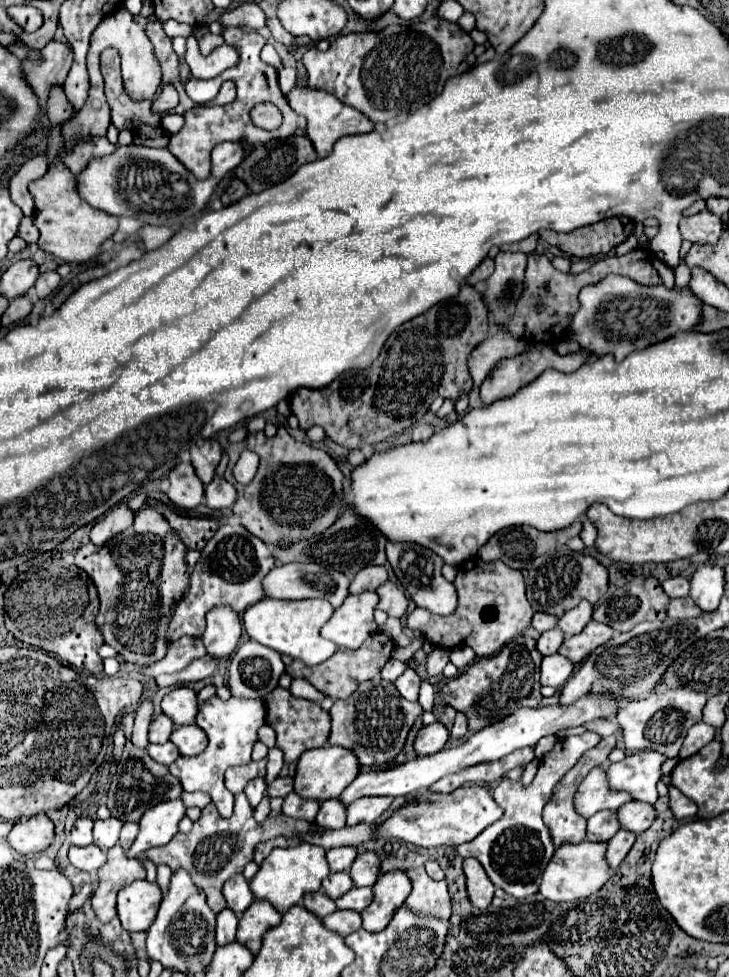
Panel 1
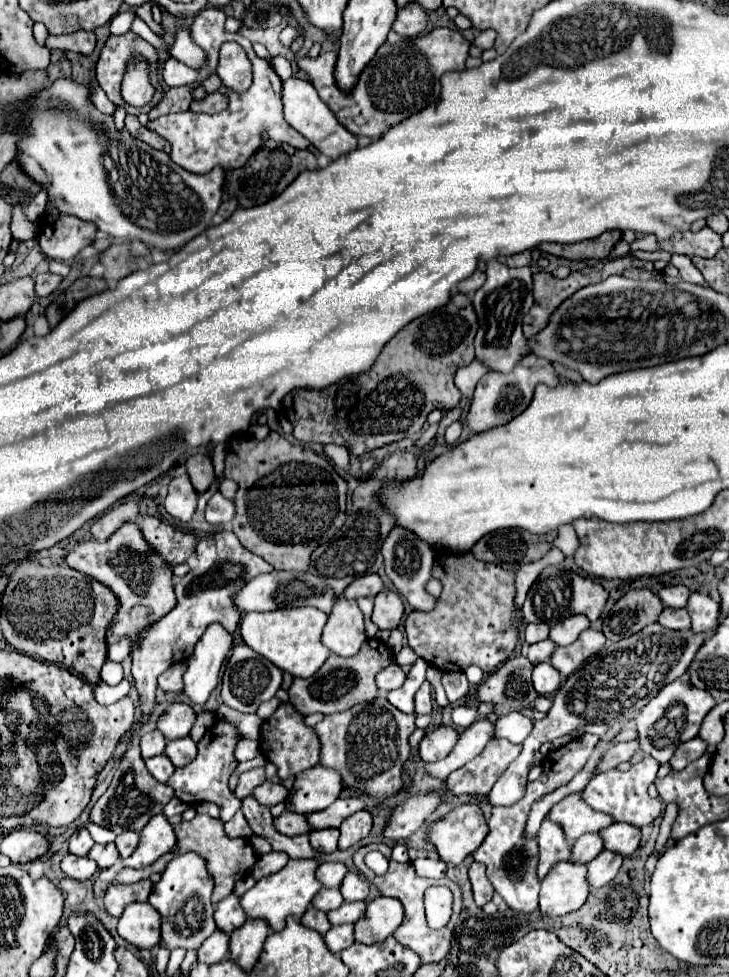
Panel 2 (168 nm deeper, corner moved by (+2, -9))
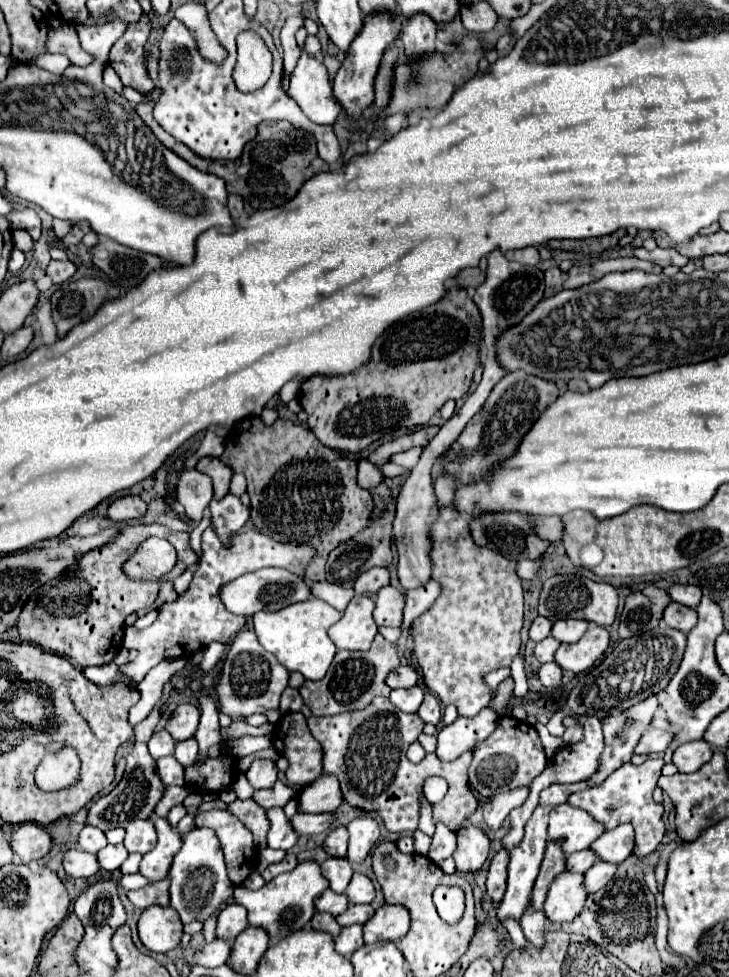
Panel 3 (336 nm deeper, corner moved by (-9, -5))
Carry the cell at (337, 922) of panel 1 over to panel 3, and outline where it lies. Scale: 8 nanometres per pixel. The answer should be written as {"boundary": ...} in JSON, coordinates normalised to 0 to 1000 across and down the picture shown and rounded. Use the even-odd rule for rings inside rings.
{"boundary":[[[483,946],[483,948],[475,948],[469,950],[466,958],[461,960],[461,972],[469,976],[469,979],[480,979],[483,974],[488,974],[494,968],[499,968],[499,962],[497,962],[497,948],[494,946]]]}

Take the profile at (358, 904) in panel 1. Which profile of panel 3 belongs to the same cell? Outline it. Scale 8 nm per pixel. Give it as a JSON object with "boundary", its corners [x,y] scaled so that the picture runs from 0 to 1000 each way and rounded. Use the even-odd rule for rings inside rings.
{"boundary":[[[480,925],[475,933],[469,933],[461,942],[466,948],[480,948],[480,946],[499,946],[505,940],[510,940],[513,929],[508,925]]]}

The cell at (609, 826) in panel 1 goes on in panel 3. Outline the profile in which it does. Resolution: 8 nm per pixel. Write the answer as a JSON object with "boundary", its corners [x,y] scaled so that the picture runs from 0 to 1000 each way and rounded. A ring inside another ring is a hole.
{"boundary":[[[804,868],[804,870],[787,872],[785,876],[779,876],[779,880],[776,880],[776,888],[779,888],[782,893],[796,893],[796,895],[801,895],[818,880],[820,880],[818,872],[812,872],[809,868]]]}

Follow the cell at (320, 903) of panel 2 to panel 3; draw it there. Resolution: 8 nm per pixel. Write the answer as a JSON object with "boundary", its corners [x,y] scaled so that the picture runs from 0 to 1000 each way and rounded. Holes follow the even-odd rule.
{"boundary":[[[447,909],[439,919],[433,919],[433,931],[439,933],[453,933],[458,938],[469,936],[477,929],[477,919],[475,915],[461,915],[453,909]]]}

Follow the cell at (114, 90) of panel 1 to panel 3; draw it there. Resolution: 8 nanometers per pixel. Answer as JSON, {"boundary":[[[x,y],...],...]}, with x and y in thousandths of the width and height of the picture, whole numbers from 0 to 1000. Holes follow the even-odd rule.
{"boundary":[[[198,14],[187,25],[176,25],[173,35],[151,51],[151,68],[165,78],[167,86],[203,98],[211,92],[211,84],[200,72],[198,45],[206,35],[206,20]]]}

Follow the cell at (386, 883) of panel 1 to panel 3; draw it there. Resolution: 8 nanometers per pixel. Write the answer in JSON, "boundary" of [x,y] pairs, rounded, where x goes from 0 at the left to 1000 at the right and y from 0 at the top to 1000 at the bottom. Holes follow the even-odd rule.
{"boundary":[[[527,925],[516,936],[499,946],[499,964],[527,964],[549,962],[562,950],[560,931],[549,925]]]}

